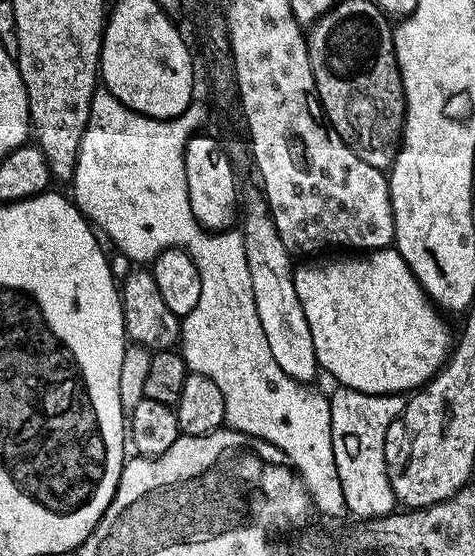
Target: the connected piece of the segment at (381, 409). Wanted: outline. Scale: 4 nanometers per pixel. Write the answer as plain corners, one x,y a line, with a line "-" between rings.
336,387
333,390
333,393
330,393
330,431
334,443
334,463
338,467
338,479
342,483
344,508
349,514
353,513
354,516
360,517
359,519
387,517
397,508
398,502
390,487
388,468
384,458
384,444
390,423
394,423
404,410
405,398
400,395
363,393
358,389
345,387

